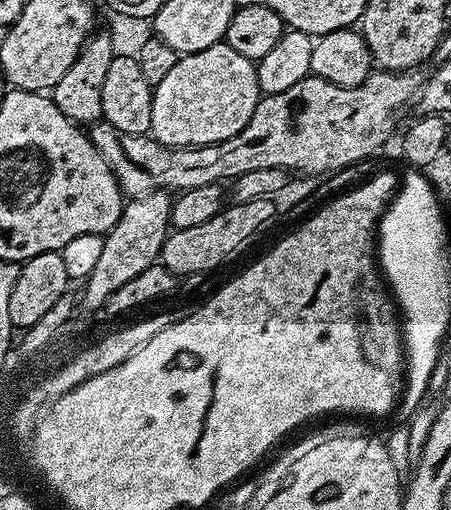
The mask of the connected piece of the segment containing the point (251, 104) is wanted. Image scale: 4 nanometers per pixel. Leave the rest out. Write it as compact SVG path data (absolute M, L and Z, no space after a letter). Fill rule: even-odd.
M226 41L201 52L182 55L165 80L153 87L150 137L156 138L162 146L204 146L237 136L237 132L249 124L249 116L253 116L253 108L257 108L261 97L255 68L256 63L252 59L241 56L241 52L233 52Z

